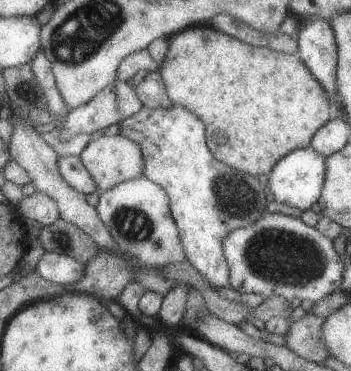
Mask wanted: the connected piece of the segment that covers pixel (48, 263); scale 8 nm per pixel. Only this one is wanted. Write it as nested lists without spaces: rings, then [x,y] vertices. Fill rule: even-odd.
[[[45,251],[37,264],[37,270],[53,283],[73,285],[85,275],[85,264],[79,263],[75,257]]]

